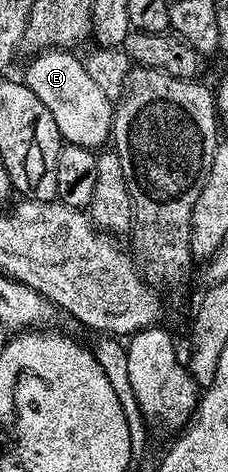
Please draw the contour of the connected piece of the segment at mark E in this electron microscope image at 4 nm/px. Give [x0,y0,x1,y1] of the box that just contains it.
[22,48,114,148]

